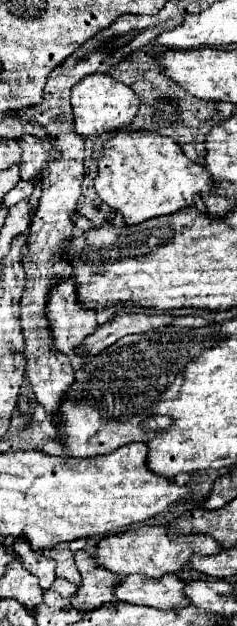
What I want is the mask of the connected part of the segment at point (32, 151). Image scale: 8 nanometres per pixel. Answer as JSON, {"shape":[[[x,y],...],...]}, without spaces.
{"shape":[[[23,133],[19,139],[21,147],[21,179],[33,179],[45,173],[45,151],[35,135]]]}

